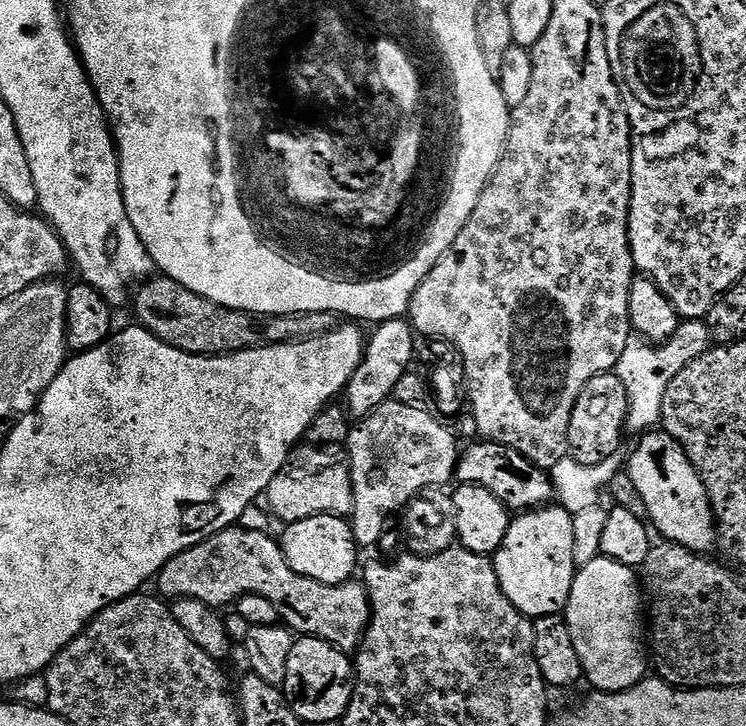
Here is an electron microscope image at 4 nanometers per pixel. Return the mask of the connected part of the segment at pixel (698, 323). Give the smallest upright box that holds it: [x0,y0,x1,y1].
[614,318,709,434]

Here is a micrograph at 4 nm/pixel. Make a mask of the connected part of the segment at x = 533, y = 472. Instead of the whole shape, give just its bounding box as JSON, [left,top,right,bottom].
[455,439,554,514]

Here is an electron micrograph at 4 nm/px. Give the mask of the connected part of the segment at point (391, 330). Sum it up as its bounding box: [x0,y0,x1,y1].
[346,318,417,418]

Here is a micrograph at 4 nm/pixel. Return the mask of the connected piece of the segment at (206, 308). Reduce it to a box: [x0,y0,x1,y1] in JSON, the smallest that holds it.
[135,274,337,356]

